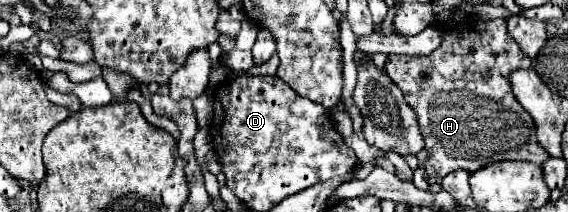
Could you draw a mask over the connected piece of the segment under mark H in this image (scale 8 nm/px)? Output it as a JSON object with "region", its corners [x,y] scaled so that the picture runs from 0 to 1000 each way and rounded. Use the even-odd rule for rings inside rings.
{"region":[[[886,90],[831,94],[829,118],[819,118],[819,137],[783,137],[776,212],[755,259],[685,259],[685,288],[678,297],[681,354],[688,354],[688,373],[706,410],[717,486],[738,542],[748,703],[755,712],[755,759],[748,788],[762,788],[780,835],[801,797],[819,797],[829,816],[886,750],[921,750],[952,778],[960,750],[967,750],[967,731],[949,693],[942,656],[938,561],[903,458],[896,392],[896,354],[917,325],[921,288],[924,316],[935,316],[938,288],[921,259],[914,212],[893,165],[893,118]]]}

